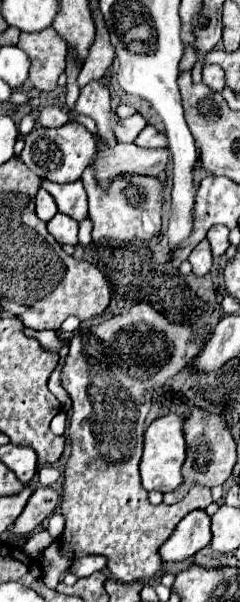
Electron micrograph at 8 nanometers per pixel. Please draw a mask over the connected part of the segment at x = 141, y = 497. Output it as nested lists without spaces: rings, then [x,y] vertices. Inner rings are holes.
[[[138,303],[126,313],[114,315],[100,325],[78,329],[70,339],[70,353],[62,367],[62,385],[74,403],[68,431],[72,453],[64,469],[62,491],[62,515],[66,519],[66,529],[58,541],[72,557],[82,557],[86,553],[104,555],[108,559],[108,571],[122,583],[152,579],[162,569],[162,557],[158,549],[162,543],[166,543],[166,539],[170,539],[180,519],[190,511],[206,509],[212,503],[210,489],[192,487],[182,501],[154,507],[148,501],[146,489],[140,485],[138,471],[144,447],[144,421],[150,411],[154,391],[164,387],[176,373],[192,363],[208,343],[210,335],[212,331],[206,325],[192,323],[192,319],[172,321],[152,305]]]

